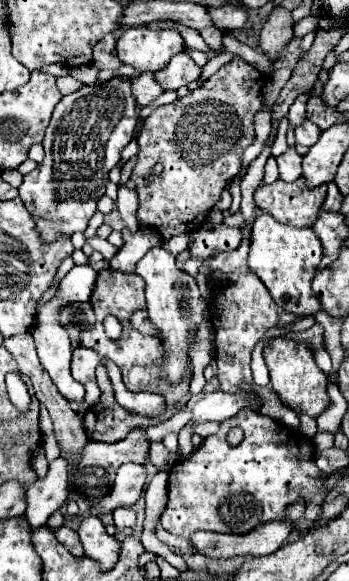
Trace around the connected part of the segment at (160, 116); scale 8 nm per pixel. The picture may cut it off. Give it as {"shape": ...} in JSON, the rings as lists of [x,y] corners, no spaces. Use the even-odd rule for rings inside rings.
{"shape":[[[235,56],[231,62],[221,66],[201,88],[191,90],[187,96],[177,98],[173,104],[159,106],[145,118],[141,132],[137,136],[139,154],[135,168],[131,172],[131,180],[135,182],[135,190],[139,194],[139,210],[137,218],[141,226],[153,228],[159,232],[163,240],[169,240],[175,234],[191,234],[199,230],[217,204],[221,190],[235,178],[241,166],[243,150],[253,142],[253,116],[261,108],[263,86],[267,76],[247,64],[243,58]],[[155,164],[163,164],[161,176],[149,176],[149,170]]]}

